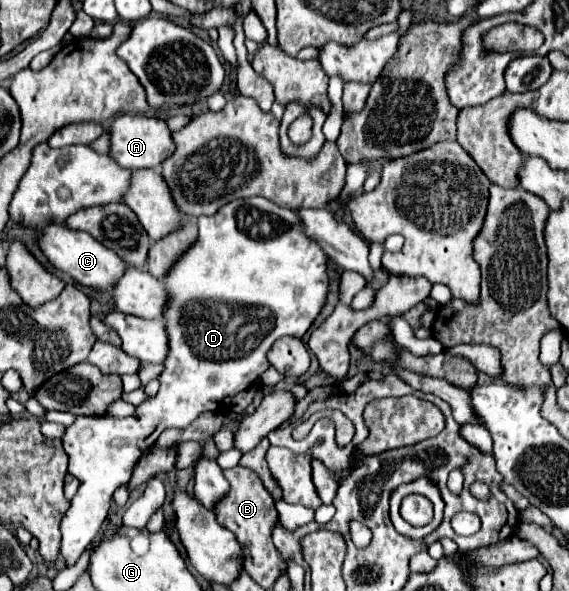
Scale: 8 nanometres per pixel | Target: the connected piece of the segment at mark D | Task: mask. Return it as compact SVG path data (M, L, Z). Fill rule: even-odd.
M266 198L232 200L214 216L198 220L196 244L174 264L164 284L170 290L170 304L164 314L170 350L160 374L160 390L152 400L144 400L134 416L126 418L86 418L80 416L66 428L62 444L70 456L68 472L80 480L72 506L62 518L62 556L66 566L74 566L86 546L98 536L108 516L112 494L132 476L134 464L146 454L166 428L186 428L204 412L230 410L232 398L250 388L268 368L266 358L272 344L282 336L302 338L312 326L328 296L328 256L312 238L304 234L300 216Z

